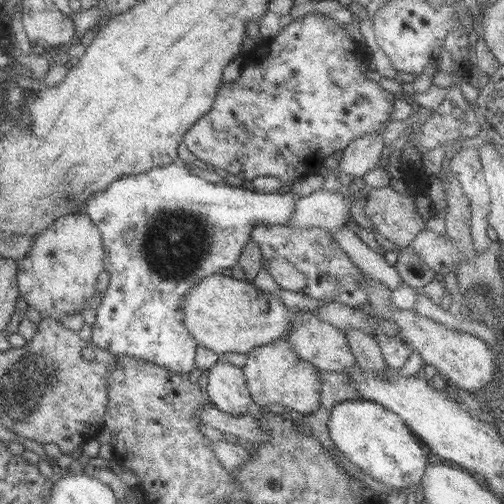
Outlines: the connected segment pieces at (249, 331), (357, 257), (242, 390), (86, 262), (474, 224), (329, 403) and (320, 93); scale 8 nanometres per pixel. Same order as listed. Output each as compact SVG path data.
M214 273L201 278L183 298L183 323L199 345L224 356L229 352L248 354L253 348L270 344L282 338L283 334L299 321L299 314L288 309L279 295L265 293L254 283L237 280L231 275Z
M343 226L338 232L334 232L333 238L340 249L350 257L350 260L368 276L389 286L392 290L402 282L392 258L371 250L348 227Z
M221 358L207 375L209 379L206 391L211 404L232 416L248 412L248 406L253 400L241 368Z
M85 213L67 214L54 221L44 232L34 237L34 246L29 255L20 260L21 267L17 272L20 296L28 306L36 308L39 314L49 316L59 321L68 314L76 314L86 309L86 300L94 298L96 294L96 280L98 274L104 272L105 252L100 229Z
M463 148L450 160L451 171L457 176L471 208L470 234L477 252L492 246L486 228L491 211L490 189L485 181L478 150Z
M320 371L319 379L321 382L319 407L324 410L331 410L344 400L360 398L351 376L347 376L344 372Z
M309 13L304 16L302 22L293 21L282 29L278 36L265 39L263 43L256 45L252 51L244 54L243 65L240 70L241 77L221 85L212 109L186 132L183 142L198 160L212 164L216 171L235 174L249 181L258 178L258 176L275 176L276 178L280 178L282 183L289 185L292 181L296 182L311 174L319 173L324 160L328 156L339 155L345 150L351 140L379 131L382 125L386 125L392 120L391 115L396 107L396 95L391 94L390 91L384 89L376 81L372 81L366 76L369 59L370 52L361 44L350 40L340 23L320 13Z

